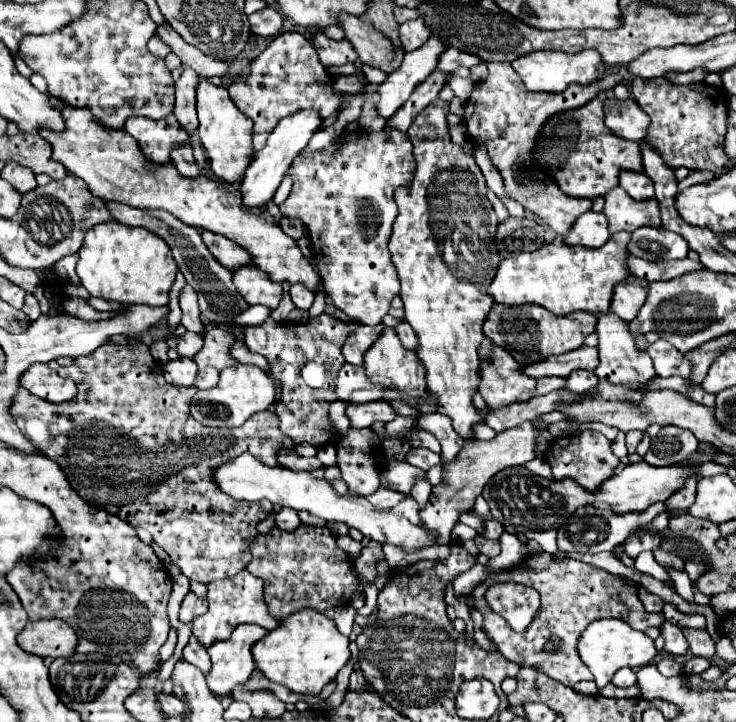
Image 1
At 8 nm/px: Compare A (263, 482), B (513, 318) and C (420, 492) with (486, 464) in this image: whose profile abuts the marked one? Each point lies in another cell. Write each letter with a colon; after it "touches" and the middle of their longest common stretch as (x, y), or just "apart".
A: touches (424, 526)
B: apart
C: touches (428, 499)

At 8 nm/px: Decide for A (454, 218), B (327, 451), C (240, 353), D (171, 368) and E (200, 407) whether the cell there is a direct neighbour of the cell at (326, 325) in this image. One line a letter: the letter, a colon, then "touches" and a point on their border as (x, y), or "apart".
A: apart
B: touches (324, 443)
C: touches (258, 354)
D: apart
E: touches (278, 388)

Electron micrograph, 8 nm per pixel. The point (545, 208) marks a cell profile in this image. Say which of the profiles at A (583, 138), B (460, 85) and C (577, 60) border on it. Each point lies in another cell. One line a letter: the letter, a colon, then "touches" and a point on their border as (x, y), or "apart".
A: touches (556, 182)
B: touches (471, 92)
C: touches (550, 91)

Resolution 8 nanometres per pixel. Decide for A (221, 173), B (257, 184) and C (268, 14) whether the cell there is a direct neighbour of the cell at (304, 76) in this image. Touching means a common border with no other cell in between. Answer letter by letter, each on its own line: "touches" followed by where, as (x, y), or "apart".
A: touches (241, 111)
B: touches (292, 113)
C: touches (276, 35)

